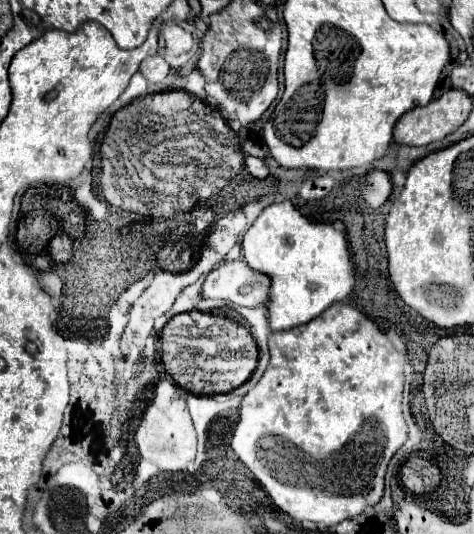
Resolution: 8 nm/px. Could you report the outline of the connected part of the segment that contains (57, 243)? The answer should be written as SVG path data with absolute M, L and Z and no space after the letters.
M60 233L50 241L48 251L54 261L68 261L72 257L72 241L68 239L68 235Z

